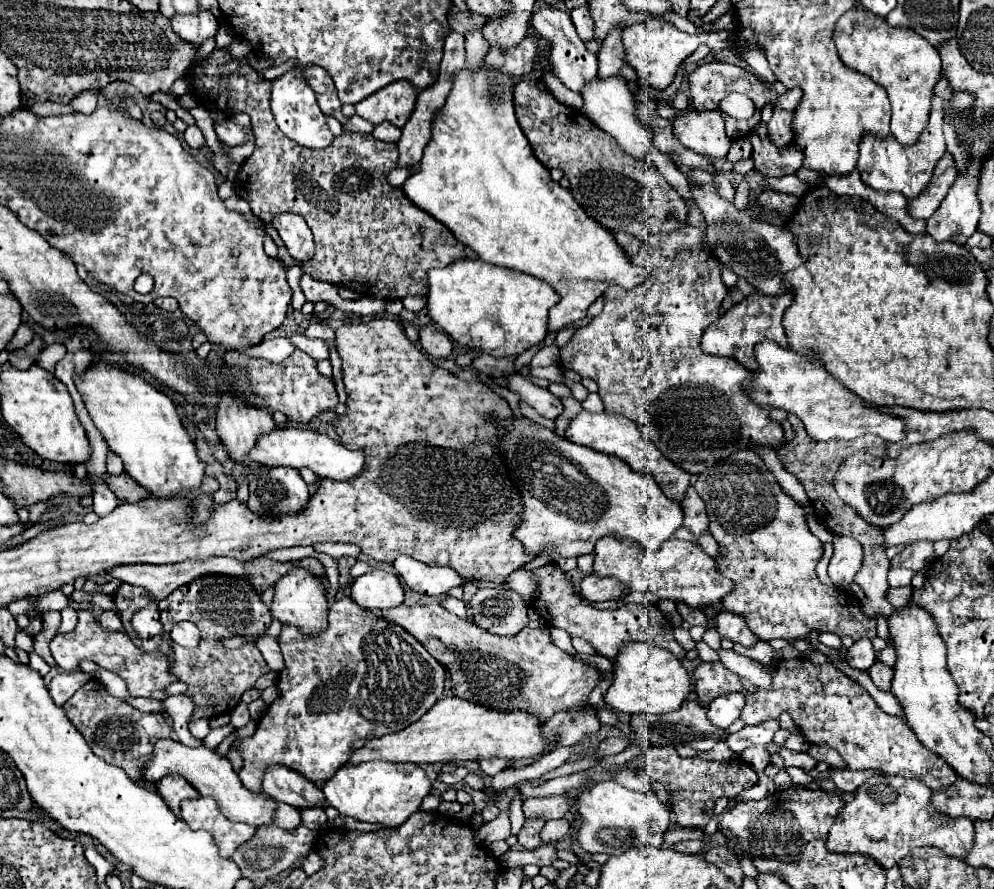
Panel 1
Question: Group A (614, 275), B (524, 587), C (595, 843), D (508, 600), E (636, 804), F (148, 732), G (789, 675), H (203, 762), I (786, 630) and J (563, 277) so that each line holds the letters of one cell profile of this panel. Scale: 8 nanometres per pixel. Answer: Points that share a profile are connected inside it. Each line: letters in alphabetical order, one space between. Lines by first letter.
A J
B
C E
D
F
G
H
I

